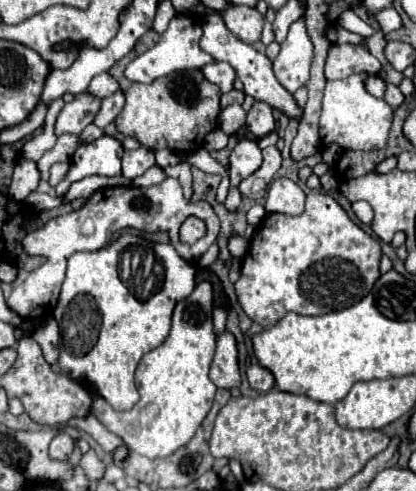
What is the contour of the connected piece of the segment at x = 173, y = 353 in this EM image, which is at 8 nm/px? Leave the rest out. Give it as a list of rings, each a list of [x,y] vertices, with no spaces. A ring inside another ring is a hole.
[[[202,281],[200,285],[196,285],[196,289],[184,301],[180,301],[174,307],[172,329],[170,329],[168,339],[160,347],[152,349],[150,353],[146,353],[140,359],[138,369],[136,369],[136,387],[140,393],[140,401],[128,411],[114,411],[110,407],[110,403],[106,403],[106,399],[102,399],[96,391],[92,391],[88,387],[88,393],[92,395],[90,413],[102,425],[106,425],[108,431],[116,433],[126,445],[130,445],[132,451],[136,451],[148,459],[170,457],[174,451],[184,447],[194,437],[194,431],[200,427],[200,423],[212,409],[216,385],[210,381],[208,371],[210,371],[212,359],[214,359],[214,351],[216,351],[216,333],[212,327],[212,285],[208,281]]]

